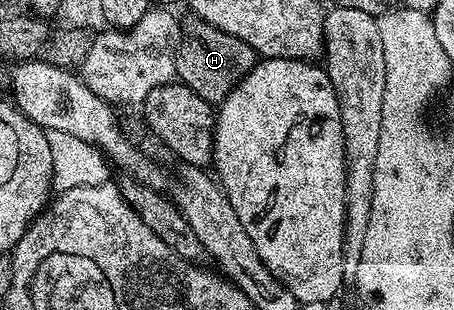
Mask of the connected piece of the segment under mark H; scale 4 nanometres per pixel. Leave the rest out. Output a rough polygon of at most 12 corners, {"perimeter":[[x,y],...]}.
{"perimeter":[[181,24],[175,74],[218,106],[254,70],[241,38]]}

